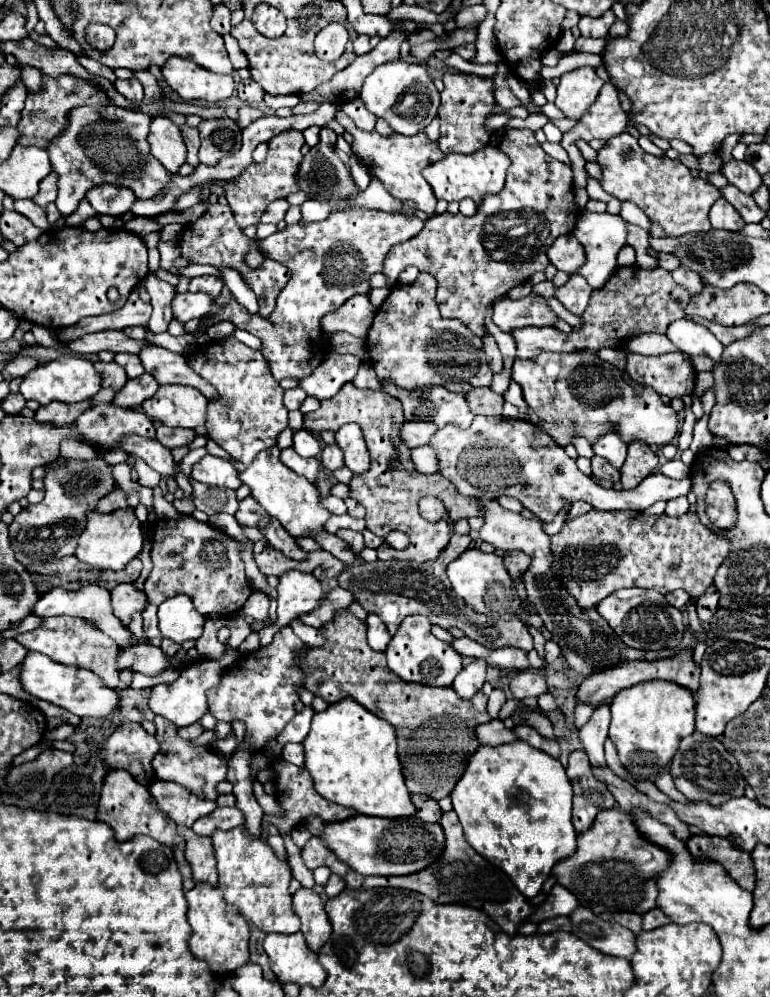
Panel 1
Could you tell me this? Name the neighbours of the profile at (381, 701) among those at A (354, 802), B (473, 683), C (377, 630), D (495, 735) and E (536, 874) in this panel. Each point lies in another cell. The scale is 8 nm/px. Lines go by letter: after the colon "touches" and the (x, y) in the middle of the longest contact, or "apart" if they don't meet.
A: touches (390, 725)
B: touches (463, 699)
C: touches (366, 637)
D: touches (476, 728)
E: touches (464, 770)

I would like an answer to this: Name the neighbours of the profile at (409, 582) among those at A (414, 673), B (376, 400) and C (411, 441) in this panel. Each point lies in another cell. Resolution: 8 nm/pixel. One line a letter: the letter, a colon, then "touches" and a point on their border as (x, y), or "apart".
A: touches (411, 615)
B: touches (418, 562)
C: apart

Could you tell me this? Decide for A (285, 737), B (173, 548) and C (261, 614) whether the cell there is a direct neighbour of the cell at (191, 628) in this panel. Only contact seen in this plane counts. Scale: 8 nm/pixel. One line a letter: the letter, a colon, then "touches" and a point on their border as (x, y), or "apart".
A: apart
B: touches (191, 602)
C: apart

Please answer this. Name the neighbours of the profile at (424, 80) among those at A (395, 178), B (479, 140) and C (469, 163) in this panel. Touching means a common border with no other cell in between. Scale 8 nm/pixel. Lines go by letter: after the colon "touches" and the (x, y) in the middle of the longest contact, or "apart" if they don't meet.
A: touches (408, 135)
B: touches (439, 103)
C: apart

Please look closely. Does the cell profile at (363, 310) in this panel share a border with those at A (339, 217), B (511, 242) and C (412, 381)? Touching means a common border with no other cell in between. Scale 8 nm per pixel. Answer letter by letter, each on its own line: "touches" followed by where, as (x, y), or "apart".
A: touches (337, 309)
B: touches (371, 303)
C: touches (371, 325)

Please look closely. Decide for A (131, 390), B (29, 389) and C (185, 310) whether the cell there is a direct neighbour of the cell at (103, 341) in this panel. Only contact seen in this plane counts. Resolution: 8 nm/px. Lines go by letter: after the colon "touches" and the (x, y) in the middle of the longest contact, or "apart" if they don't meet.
A: apart
B: touches (80, 354)
C: apart

